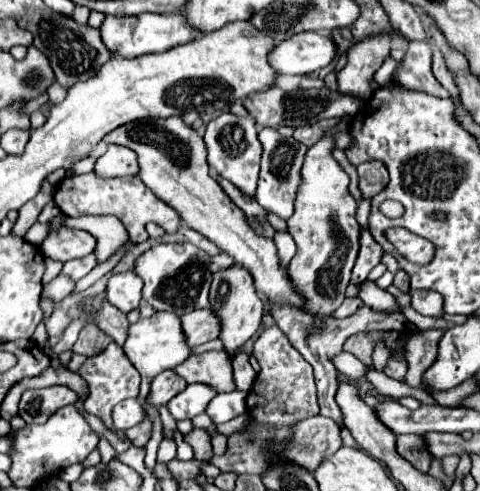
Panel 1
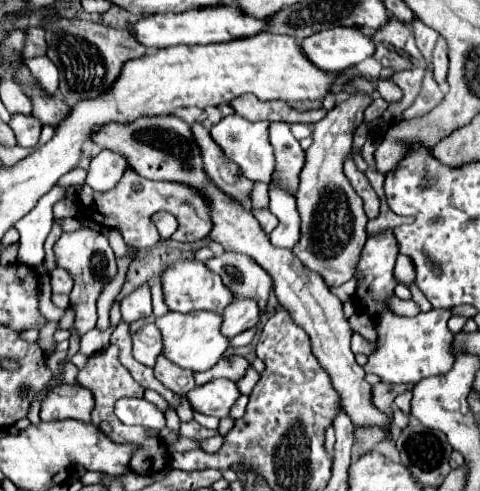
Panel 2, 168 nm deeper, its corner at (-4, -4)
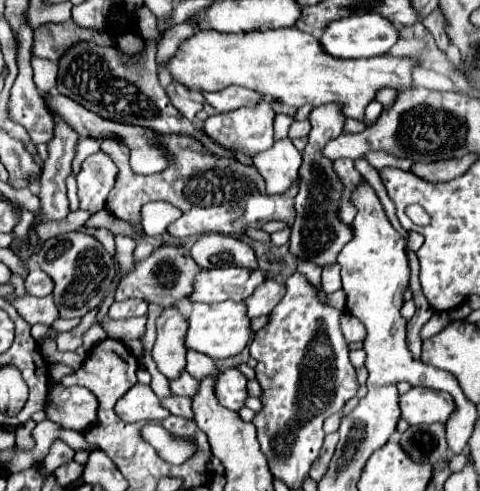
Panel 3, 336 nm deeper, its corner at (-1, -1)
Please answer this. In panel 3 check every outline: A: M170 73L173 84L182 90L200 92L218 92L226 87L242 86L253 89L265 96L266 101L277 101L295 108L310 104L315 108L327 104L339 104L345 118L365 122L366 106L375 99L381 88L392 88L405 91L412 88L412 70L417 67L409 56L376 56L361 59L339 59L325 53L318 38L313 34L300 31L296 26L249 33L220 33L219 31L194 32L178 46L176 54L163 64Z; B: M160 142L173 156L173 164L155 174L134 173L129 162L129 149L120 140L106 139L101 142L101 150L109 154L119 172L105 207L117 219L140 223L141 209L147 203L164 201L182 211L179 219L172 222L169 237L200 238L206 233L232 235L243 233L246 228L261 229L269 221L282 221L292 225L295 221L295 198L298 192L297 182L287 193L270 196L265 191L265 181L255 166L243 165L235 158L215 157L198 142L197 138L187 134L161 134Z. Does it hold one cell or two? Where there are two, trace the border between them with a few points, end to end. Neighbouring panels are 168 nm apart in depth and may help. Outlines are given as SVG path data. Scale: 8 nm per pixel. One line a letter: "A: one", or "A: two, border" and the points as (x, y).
A: one
B: one

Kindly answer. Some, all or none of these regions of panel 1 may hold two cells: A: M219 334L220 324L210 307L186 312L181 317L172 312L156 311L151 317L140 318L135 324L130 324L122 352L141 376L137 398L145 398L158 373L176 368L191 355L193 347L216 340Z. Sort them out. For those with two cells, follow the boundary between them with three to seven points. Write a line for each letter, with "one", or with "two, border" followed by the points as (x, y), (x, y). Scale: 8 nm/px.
A: two, border (180, 317), (179, 322), (184, 341), (191, 348)

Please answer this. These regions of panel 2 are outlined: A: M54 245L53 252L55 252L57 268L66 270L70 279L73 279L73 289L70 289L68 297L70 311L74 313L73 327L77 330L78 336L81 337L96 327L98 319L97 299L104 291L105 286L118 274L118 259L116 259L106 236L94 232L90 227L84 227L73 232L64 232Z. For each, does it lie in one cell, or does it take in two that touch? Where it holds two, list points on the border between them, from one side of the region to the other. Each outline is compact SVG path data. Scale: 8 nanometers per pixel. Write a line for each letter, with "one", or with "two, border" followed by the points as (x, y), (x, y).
A: one

